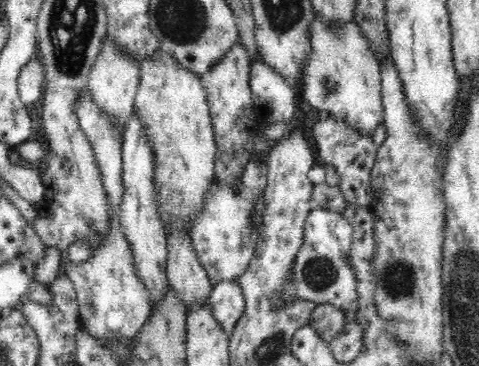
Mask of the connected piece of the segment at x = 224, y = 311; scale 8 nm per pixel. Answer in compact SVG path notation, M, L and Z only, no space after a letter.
M222 280L212 285L212 287L213 290L209 295L208 301L211 303L211 308L213 308L213 317L215 317L215 320L219 321L219 325L225 329L225 332L229 333L230 338L233 328L235 328L239 318L243 316L243 311L246 307L244 294L237 281Z

